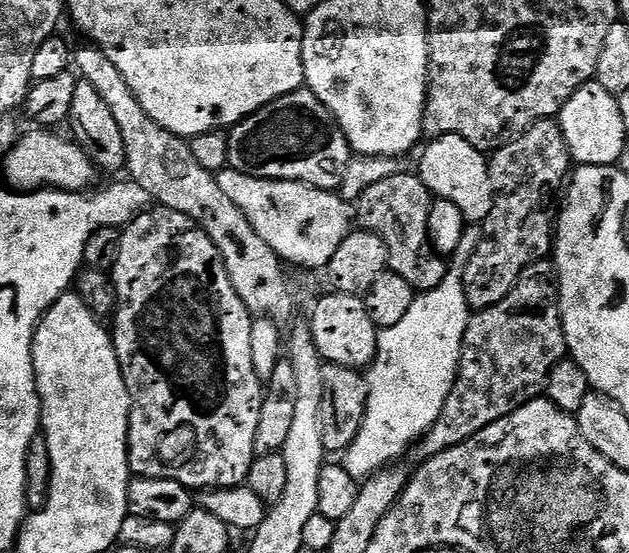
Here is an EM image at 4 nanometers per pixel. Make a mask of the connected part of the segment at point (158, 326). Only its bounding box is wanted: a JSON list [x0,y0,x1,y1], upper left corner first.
[111,207,263,491]

